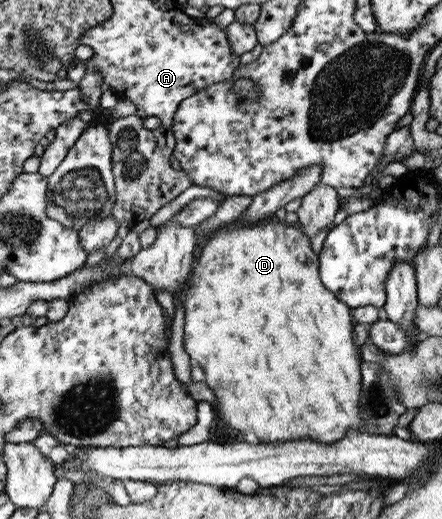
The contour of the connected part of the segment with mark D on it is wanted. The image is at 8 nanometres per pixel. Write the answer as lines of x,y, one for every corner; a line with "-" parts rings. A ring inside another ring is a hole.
267,219
254,224
231,223
219,228
220,232
210,238
210,242
202,248
200,258
196,262
191,281
182,295
185,308
184,346
192,360
196,360
206,375
205,383
213,390
216,397
214,409
222,418
224,424
232,431
239,432
241,440
253,440
260,443
272,443
274,445
291,440
317,440
323,444
335,444
343,440
348,432
365,432
361,415
360,390
360,360
358,360
358,348
354,346
352,338
352,320
350,320
350,308
342,302
336,294
332,294
328,287
324,286
318,276
318,254
312,252
308,237
302,230
294,228
294,224
275,219

